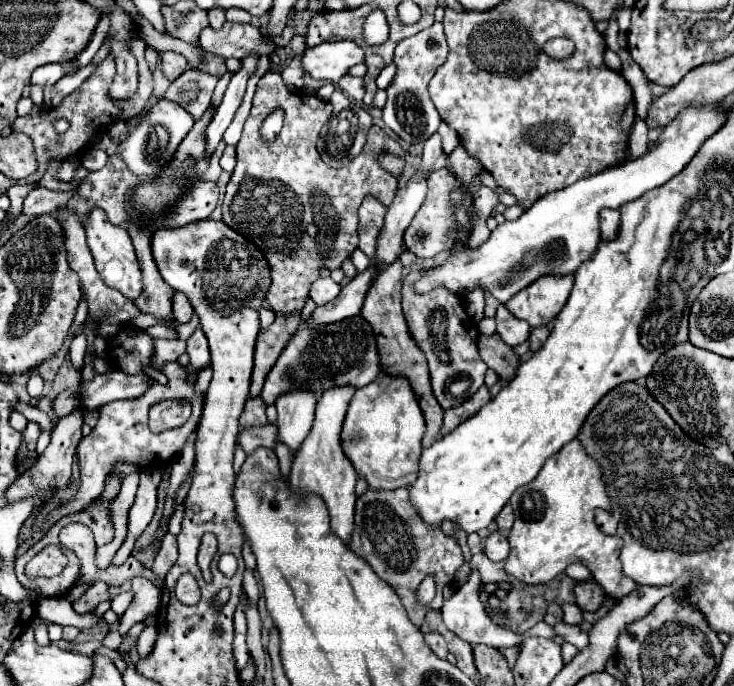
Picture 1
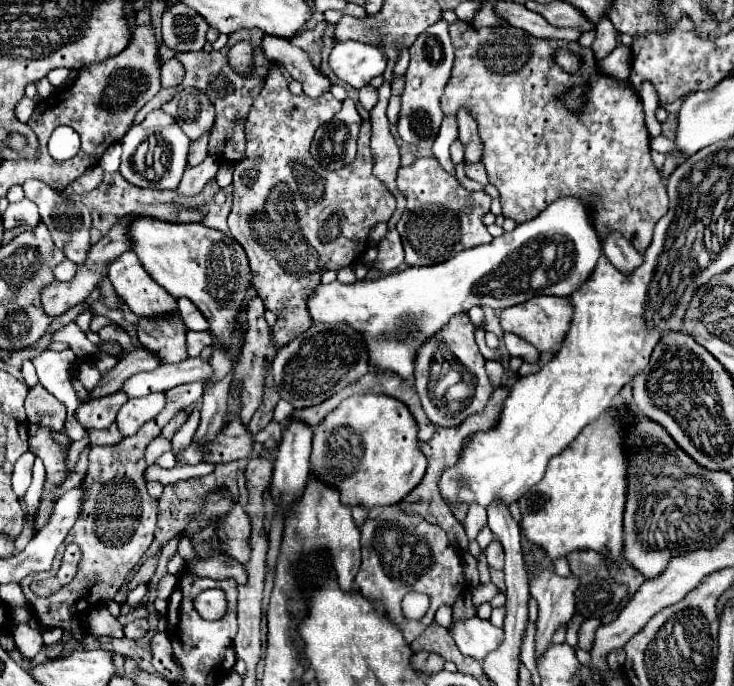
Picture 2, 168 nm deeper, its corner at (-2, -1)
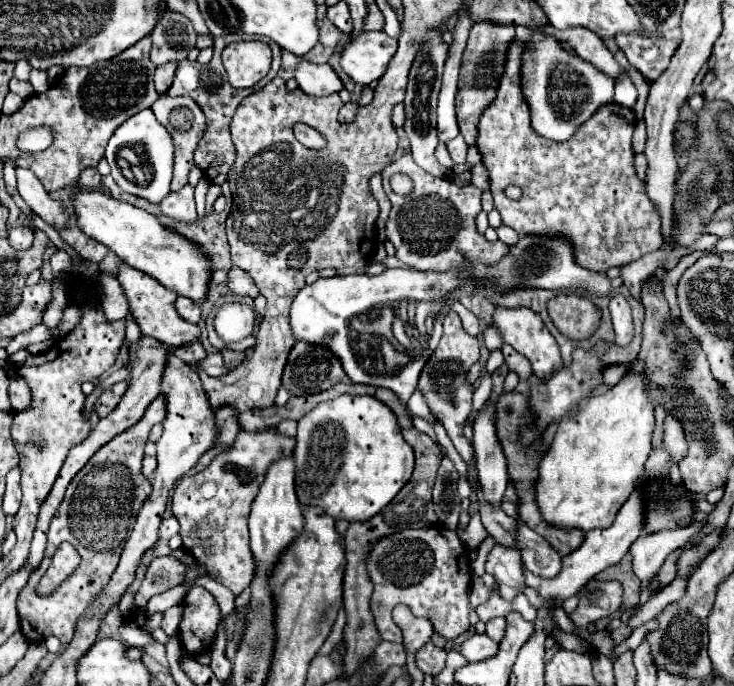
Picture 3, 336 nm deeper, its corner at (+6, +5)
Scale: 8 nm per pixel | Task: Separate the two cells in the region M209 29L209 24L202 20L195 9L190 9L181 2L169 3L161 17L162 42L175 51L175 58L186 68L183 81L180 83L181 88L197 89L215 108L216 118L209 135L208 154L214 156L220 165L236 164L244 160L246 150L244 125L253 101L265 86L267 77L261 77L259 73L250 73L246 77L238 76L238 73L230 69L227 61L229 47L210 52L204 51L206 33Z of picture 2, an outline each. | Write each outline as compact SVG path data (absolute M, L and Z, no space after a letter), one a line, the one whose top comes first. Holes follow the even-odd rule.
M169 3L161 17L162 42L176 54L204 50L209 24L187 5Z
M223 47L221 50L204 50L196 52L178 53L175 58L186 68L181 88L194 88L202 92L208 99L213 108L215 108L215 124L209 135L209 155L214 156L218 164L223 163L236 164L244 160L246 150L246 140L244 125L251 110L253 101L258 97L259 92L265 86L267 77L261 77L259 73L250 73L249 76L238 76L233 69L230 69L227 61L229 47Z

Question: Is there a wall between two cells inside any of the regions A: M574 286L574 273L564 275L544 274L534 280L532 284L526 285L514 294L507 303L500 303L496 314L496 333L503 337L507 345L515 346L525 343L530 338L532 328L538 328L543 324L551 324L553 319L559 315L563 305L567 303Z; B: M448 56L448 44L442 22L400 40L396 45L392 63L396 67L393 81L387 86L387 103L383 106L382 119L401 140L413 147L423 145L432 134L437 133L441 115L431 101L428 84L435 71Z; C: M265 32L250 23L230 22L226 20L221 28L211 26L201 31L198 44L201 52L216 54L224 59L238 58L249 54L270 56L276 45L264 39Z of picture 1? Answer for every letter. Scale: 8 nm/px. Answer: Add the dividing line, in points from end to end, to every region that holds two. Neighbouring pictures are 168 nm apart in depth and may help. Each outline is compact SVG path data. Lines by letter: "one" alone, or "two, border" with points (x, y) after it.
A: two, border (506, 303), (506, 307), (513, 314), (524, 319), (531, 329)
B: one
C: one

